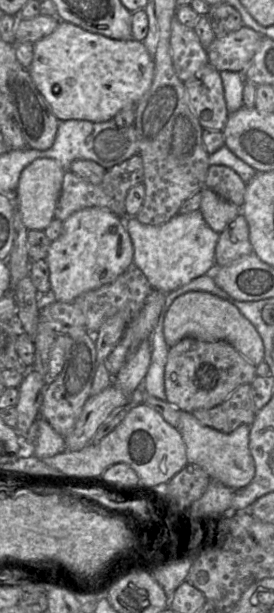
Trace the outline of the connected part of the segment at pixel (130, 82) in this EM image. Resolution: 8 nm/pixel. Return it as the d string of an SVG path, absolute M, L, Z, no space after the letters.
M60 20L51 34L33 43L33 59L27 70L60 121L78 119L105 122L113 119L123 108L136 106L151 87L154 68L154 59L142 41L112 39Z

